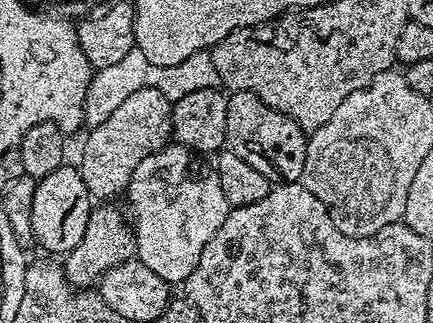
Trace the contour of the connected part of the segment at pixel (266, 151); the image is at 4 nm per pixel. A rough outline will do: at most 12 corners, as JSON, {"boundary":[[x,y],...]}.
{"boundary":[[228,94],[226,146],[273,184],[303,179],[296,119]]}

